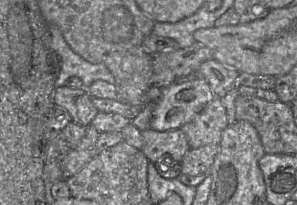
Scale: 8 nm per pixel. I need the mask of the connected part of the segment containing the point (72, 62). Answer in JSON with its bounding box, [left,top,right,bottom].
[48,24,116,88]

